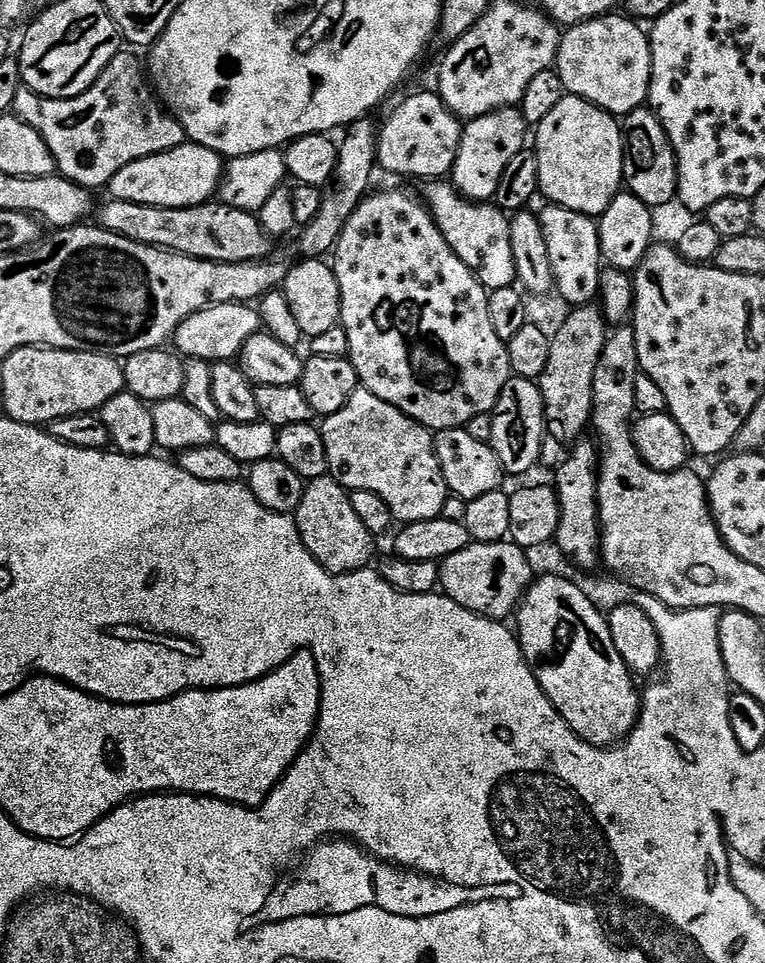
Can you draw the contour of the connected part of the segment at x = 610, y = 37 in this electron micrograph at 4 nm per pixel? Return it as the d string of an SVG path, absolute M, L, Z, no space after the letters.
M616 15L597 16L594 20L583 20L580 24L571 25L560 37L554 71L562 78L567 95L582 98L604 112L609 112L611 116L623 118L636 108L645 107L652 77L652 46L649 33L645 29L643 32L635 19Z

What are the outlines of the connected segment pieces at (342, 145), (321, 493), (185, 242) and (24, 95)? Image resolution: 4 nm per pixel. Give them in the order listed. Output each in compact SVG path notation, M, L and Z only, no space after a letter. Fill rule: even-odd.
M363 118L349 124L343 133L344 141L342 139L339 141L336 150L336 165L330 178L320 189L318 214L314 214L314 218L309 224L303 225L299 233L299 236L301 235L300 248L304 251L305 257L324 258L335 249L340 232L346 226L346 222L350 222L350 214L354 214L354 210L364 201L365 196L369 195L373 187L371 186L372 171L377 171L378 168L376 162L378 128L370 121L371 119Z
M331 476L307 481L294 519L306 550L310 550L312 557L328 572L356 572L359 568L367 568L373 563L374 536L355 514L349 493Z
M113 199L107 203L100 208L99 227L152 248L178 252L195 260L216 260L219 264L251 264L265 259L273 251L273 237L264 231L251 211L223 202L209 202L189 208L159 208Z
M121 50L106 66L106 70L102 70L102 74L90 86L90 90L74 98L51 100L21 86L18 96L14 98L12 112L30 126L34 126L38 134L42 134L50 154L56 159L59 175L89 190L103 189L114 178L114 174L122 170L122 166L130 166L130 162L138 162L138 158L146 158L177 148L186 140L184 128L158 99L146 75L146 68L141 57L139 60L138 57L131 56L128 50Z

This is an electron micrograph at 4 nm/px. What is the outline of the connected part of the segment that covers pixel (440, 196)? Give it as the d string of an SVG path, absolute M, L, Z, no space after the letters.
M443 179L423 185L423 203L427 204L438 230L450 242L450 250L466 262L485 288L510 288L517 283L514 250L510 250L510 220L495 203L468 200Z

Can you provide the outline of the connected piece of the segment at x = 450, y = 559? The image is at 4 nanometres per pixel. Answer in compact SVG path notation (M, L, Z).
M507 539L494 542L470 542L462 550L439 561L440 583L443 595L449 596L458 606L492 620L503 621L511 617L518 603L534 579L529 553Z

